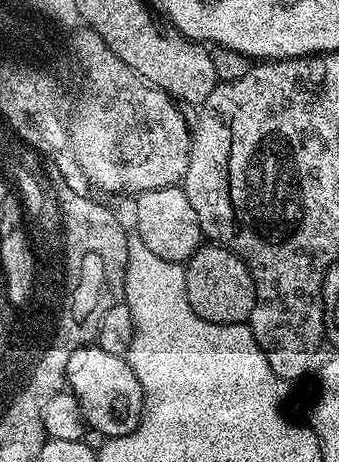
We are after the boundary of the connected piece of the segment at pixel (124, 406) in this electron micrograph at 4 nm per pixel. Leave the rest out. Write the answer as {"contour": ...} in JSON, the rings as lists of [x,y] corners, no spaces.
{"contour":[[[93,349],[91,355],[75,356],[75,383],[70,389],[79,398],[79,404],[83,409],[85,423],[88,428],[95,431],[104,431],[104,436],[116,439],[131,431],[143,416],[143,390],[141,385],[135,382],[133,369],[127,365],[126,358],[105,353],[102,349]]]}

